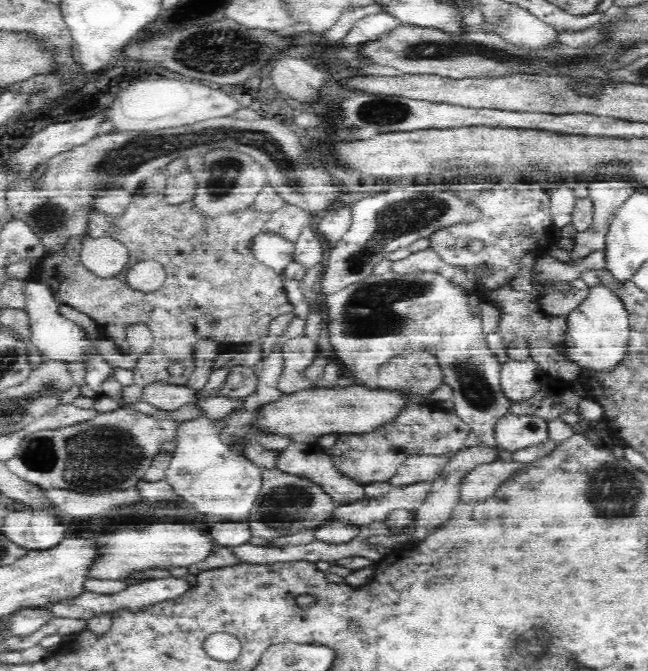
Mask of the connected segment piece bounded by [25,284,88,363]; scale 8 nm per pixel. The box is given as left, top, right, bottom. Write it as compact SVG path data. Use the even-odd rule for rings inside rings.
M29 284L29 286L26 286L25 293L33 301L33 312L29 327L34 344L40 354L47 360L65 361L66 363L79 362L79 356L88 344L80 328L59 313L61 304L43 284Z

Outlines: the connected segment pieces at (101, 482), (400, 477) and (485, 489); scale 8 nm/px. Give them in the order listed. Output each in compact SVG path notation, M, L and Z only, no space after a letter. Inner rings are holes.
M130 407L98 413L94 420L28 433L16 454L5 461L20 478L46 490L107 493L141 482L160 441L175 439L176 420L156 419Z
M449 455L408 456L388 481L392 486L402 486L423 480L432 481L448 459Z
M494 459L493 461L480 464L466 474L462 480L460 488L460 500L470 502L494 496L496 491L506 482L518 468L516 461L503 461Z

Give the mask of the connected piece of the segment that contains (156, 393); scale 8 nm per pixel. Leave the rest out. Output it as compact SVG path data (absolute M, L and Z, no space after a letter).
M158 384L143 389L142 400L160 410L173 411L188 402L194 402L196 389L186 386Z

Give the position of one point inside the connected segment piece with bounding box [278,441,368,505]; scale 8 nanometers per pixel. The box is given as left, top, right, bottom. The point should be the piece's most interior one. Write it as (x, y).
(310, 460)

